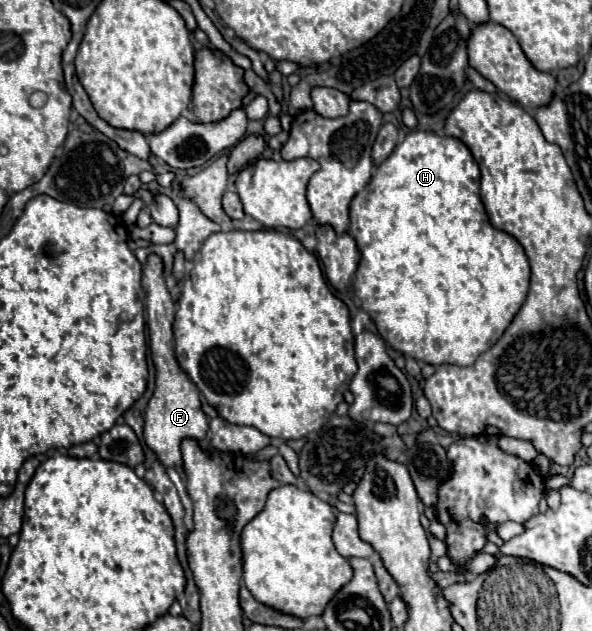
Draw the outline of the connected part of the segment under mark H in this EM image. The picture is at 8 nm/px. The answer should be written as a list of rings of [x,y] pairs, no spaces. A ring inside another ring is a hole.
[[[413,130],[407,134],[407,138],[395,146],[391,156],[377,168],[375,176],[367,184],[363,192],[359,192],[351,202],[351,226],[353,226],[353,238],[359,248],[359,264],[353,278],[353,288],[357,298],[361,300],[361,308],[371,316],[375,322],[381,338],[389,342],[395,350],[413,356],[415,360],[429,362],[429,364],[457,364],[457,366],[471,366],[479,354],[483,354],[487,348],[491,348],[501,334],[507,330],[515,314],[519,312],[521,304],[525,302],[527,290],[529,290],[529,262],[525,256],[523,246],[507,232],[497,230],[491,226],[487,212],[483,208],[483,202],[479,198],[479,166],[475,158],[471,156],[471,150],[453,136],[439,136],[433,132]]]

